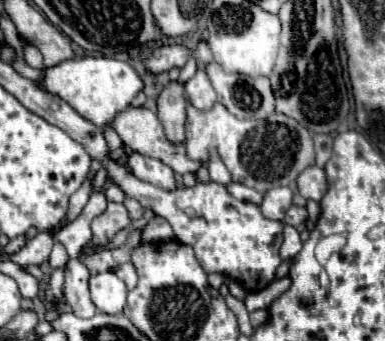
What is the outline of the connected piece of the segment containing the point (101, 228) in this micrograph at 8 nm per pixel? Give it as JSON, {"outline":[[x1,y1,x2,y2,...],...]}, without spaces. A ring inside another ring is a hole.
{"outline":[[109,202,107,210,103,214,99,214,97,218,93,218,93,222,91,222,91,230,93,230,91,242,103,244,103,242,111,240,125,226,129,226,129,216,125,212,125,206]]}

